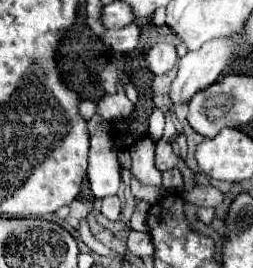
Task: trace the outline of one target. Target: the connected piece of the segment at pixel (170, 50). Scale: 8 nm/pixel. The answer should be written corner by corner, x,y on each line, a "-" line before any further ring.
154,44
146,52
146,68
159,76
173,69
178,62
178,53
172,44

